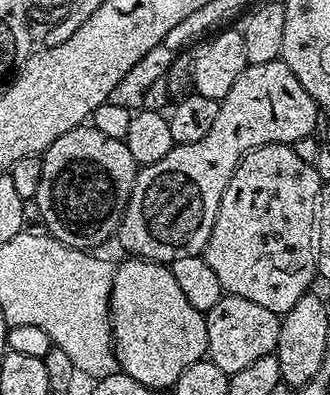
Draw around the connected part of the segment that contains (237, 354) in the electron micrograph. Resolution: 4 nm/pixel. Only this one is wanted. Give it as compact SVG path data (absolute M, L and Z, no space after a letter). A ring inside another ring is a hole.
M225 294L214 308L207 310L206 317L206 358L218 364L222 372L233 374L254 364L254 360L259 360L261 356L275 354L281 315L270 312L270 308L262 308L262 304L254 304L254 300L246 300L242 296Z

